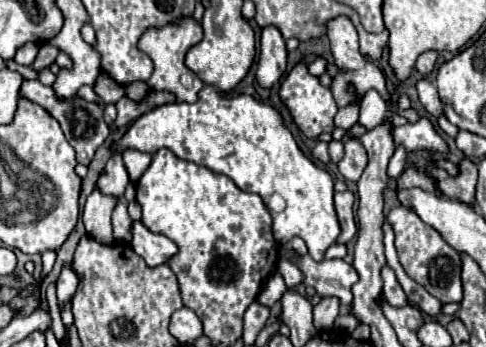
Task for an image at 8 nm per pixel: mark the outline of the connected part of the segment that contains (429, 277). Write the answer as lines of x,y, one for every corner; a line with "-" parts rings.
395,207
389,215
387,221
391,223
395,231
395,247
399,253
399,261
405,269
405,273
417,281
427,293
437,297
441,303
455,301
459,303
463,297
463,287
461,287
461,253
449,247
441,235
425,225
411,209
407,207

